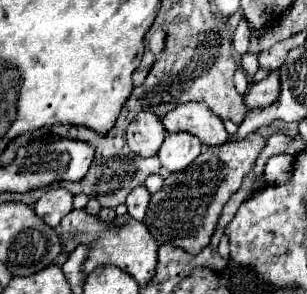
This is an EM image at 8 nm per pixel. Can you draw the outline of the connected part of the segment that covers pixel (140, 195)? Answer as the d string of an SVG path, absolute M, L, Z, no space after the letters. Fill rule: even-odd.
M136 186L128 198L126 198L126 206L128 206L128 212L132 212L134 220L142 220L144 214L146 214L146 208L148 208L148 202L150 202L150 192L144 188L144 186Z

